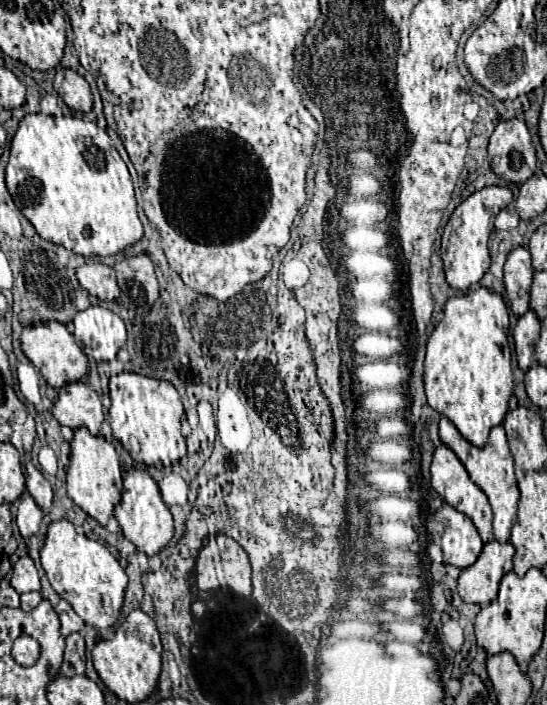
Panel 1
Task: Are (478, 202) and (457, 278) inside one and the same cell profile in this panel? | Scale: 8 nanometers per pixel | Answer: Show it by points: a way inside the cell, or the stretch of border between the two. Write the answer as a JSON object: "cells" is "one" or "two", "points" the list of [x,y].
{"cells":"one","points":[[460,259]]}

